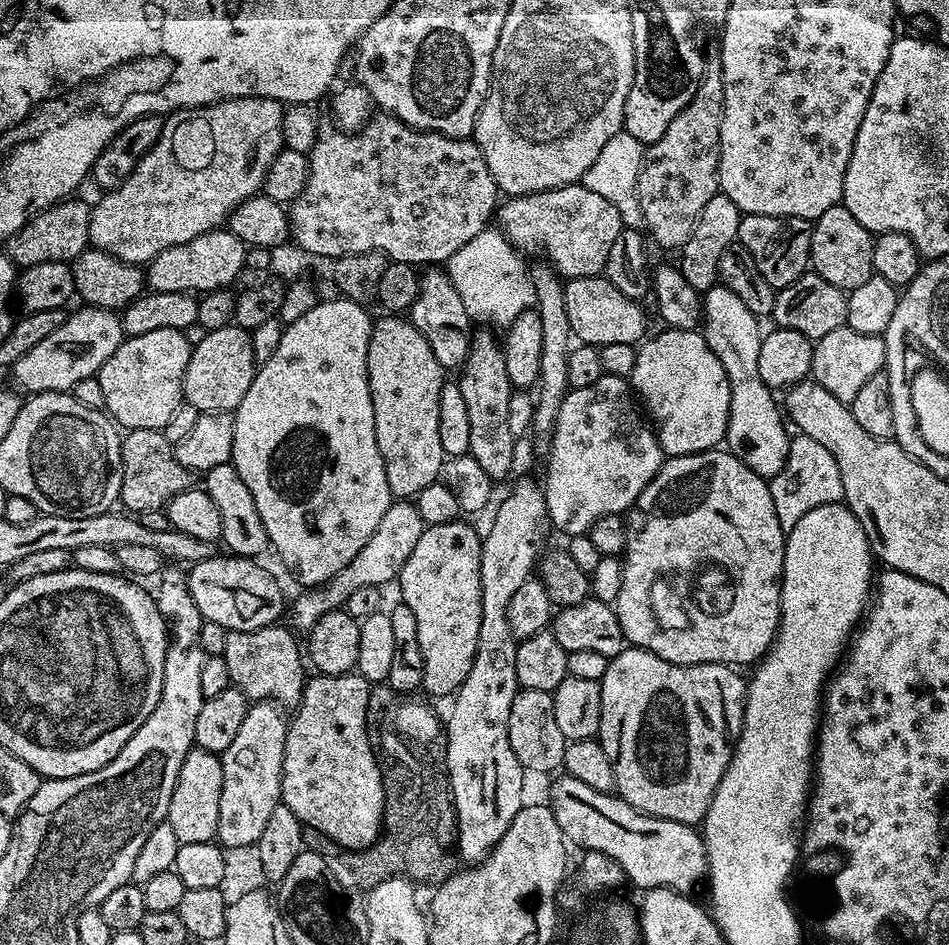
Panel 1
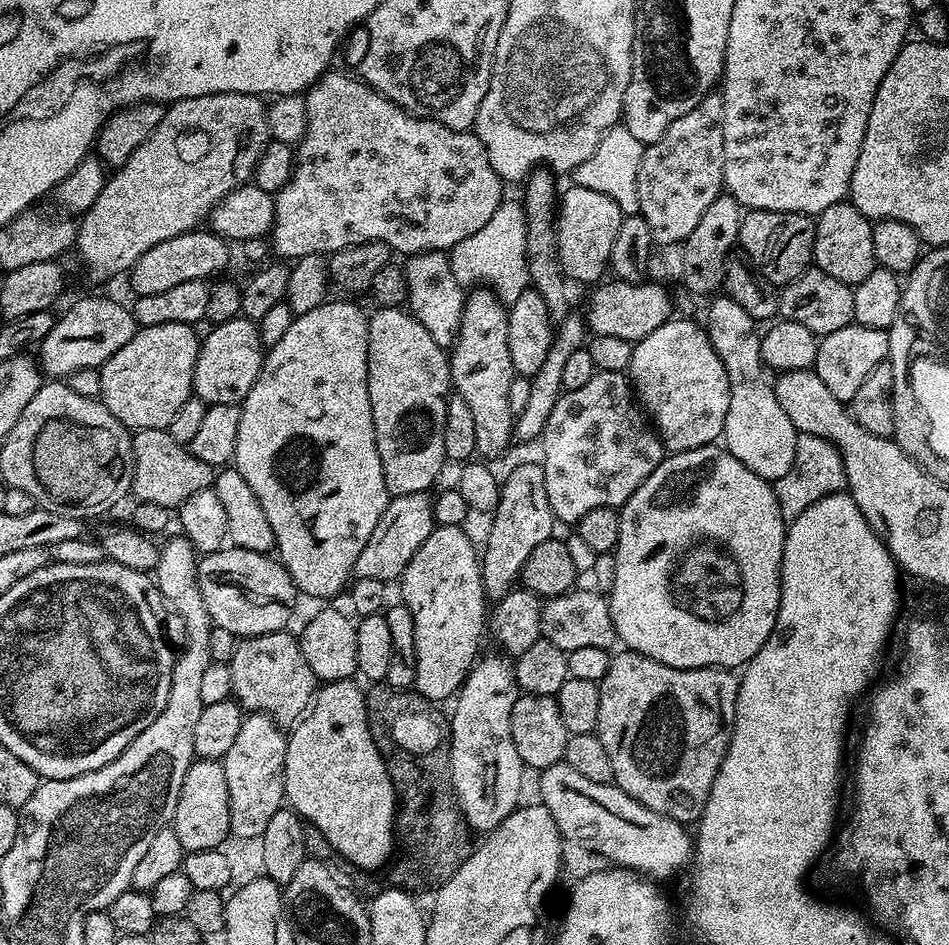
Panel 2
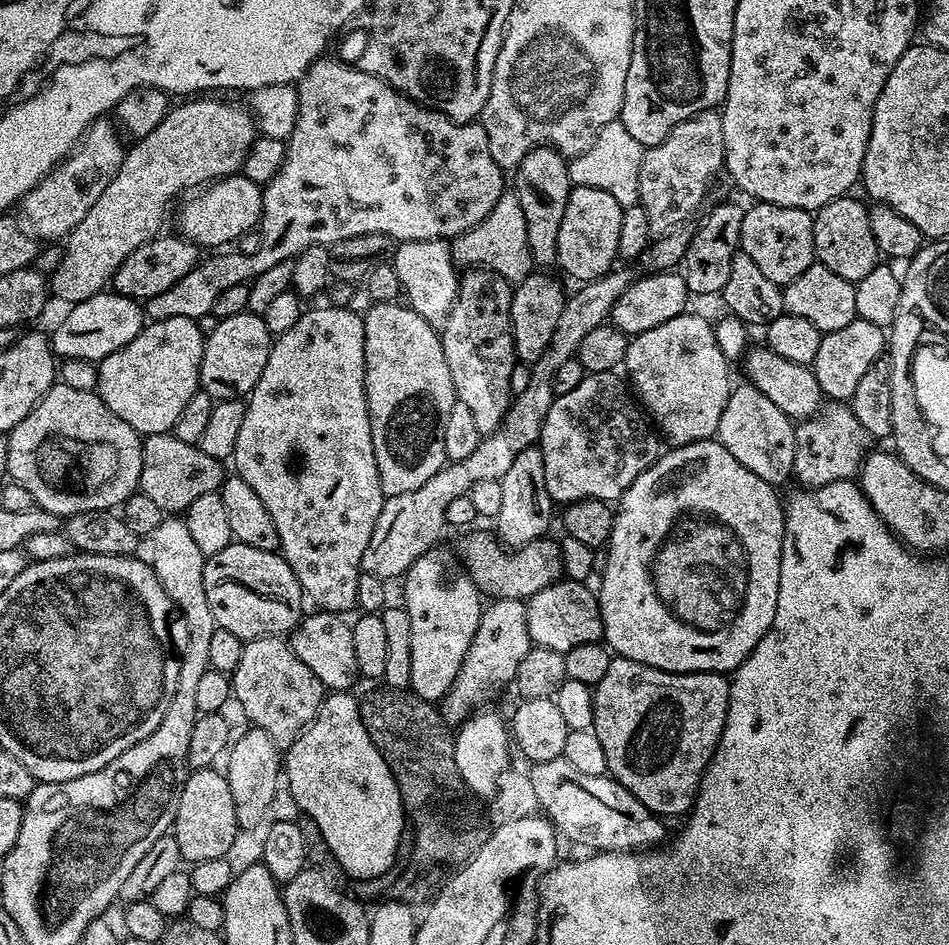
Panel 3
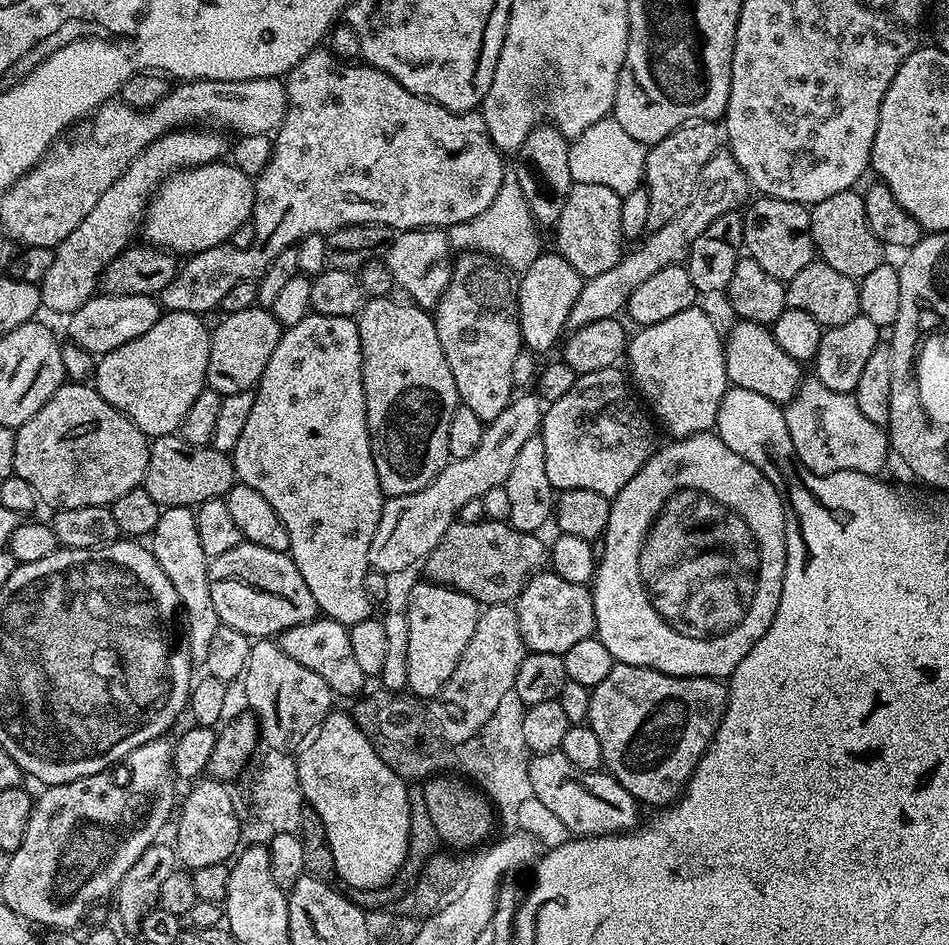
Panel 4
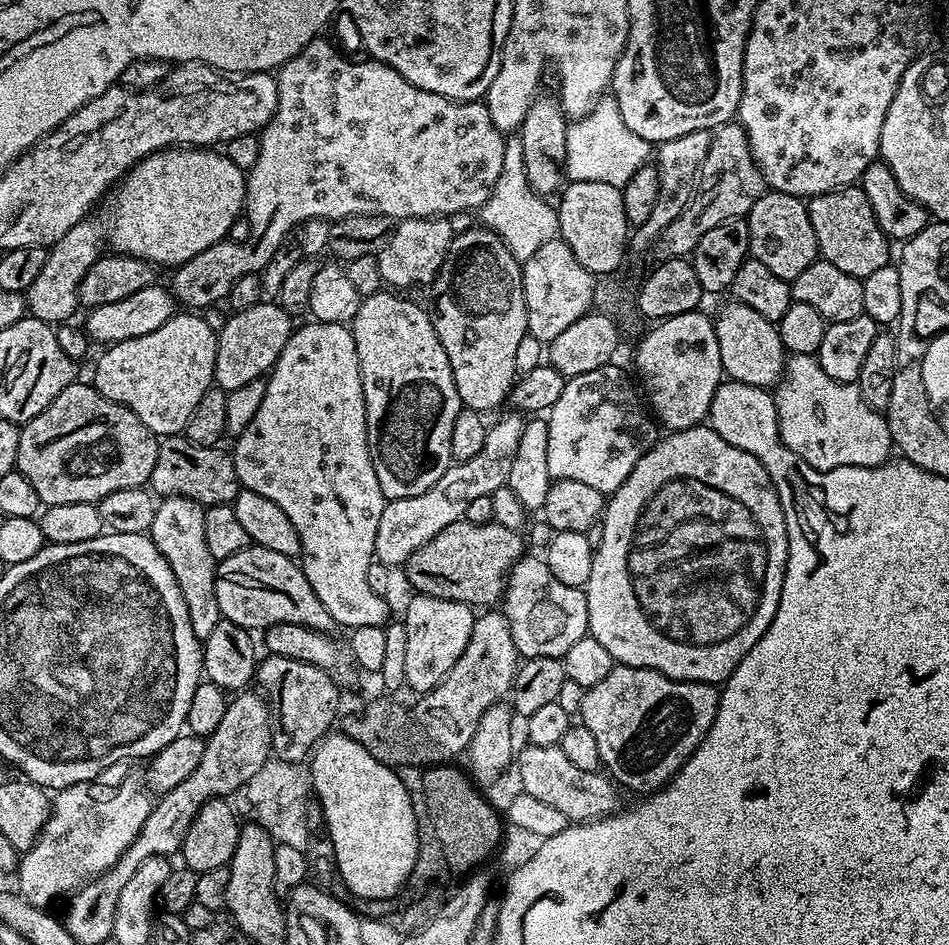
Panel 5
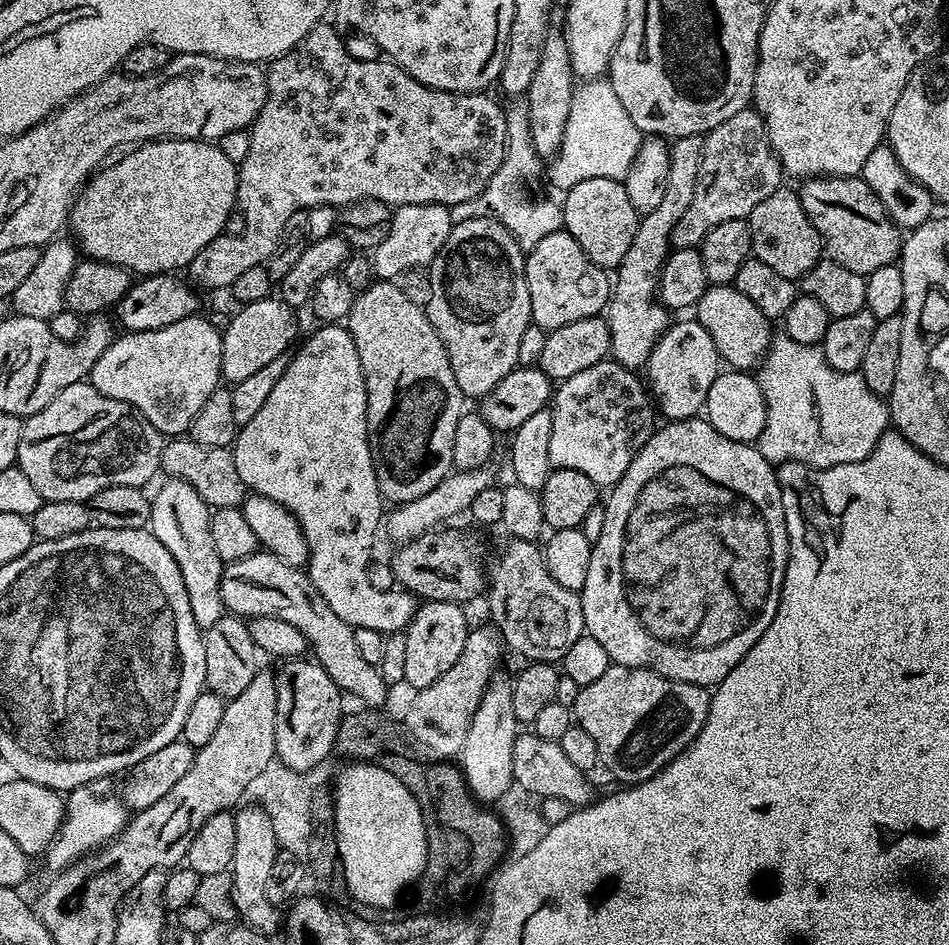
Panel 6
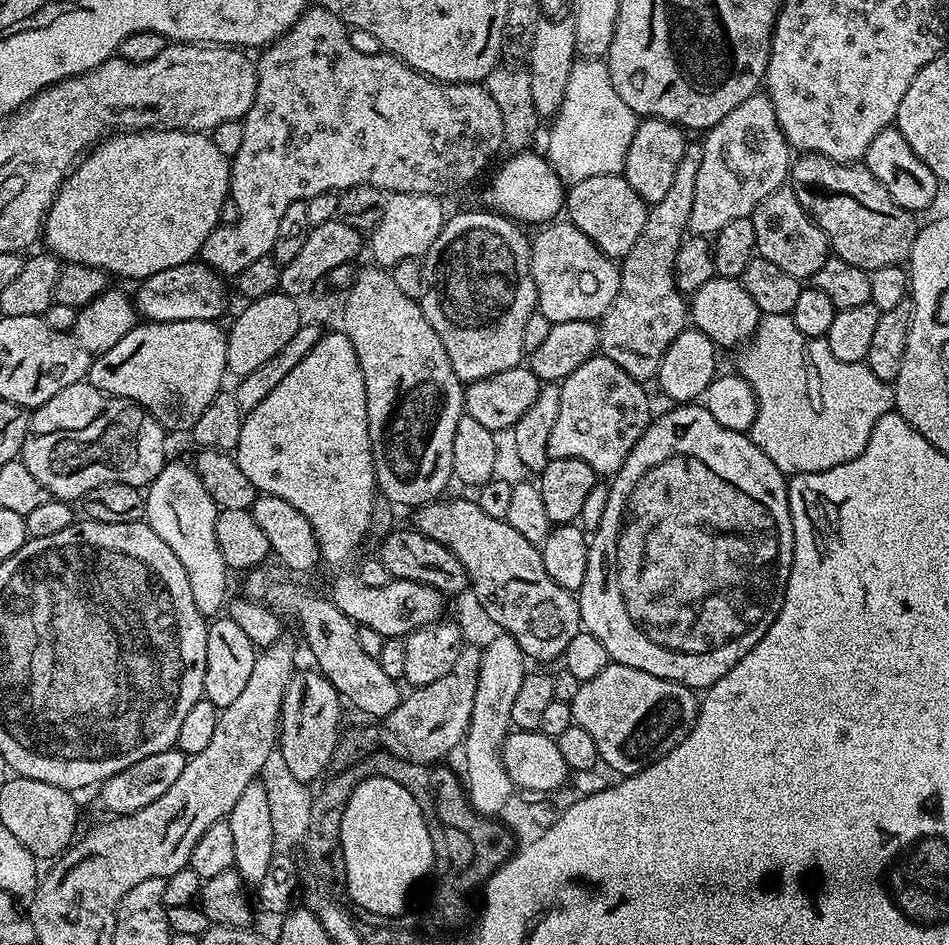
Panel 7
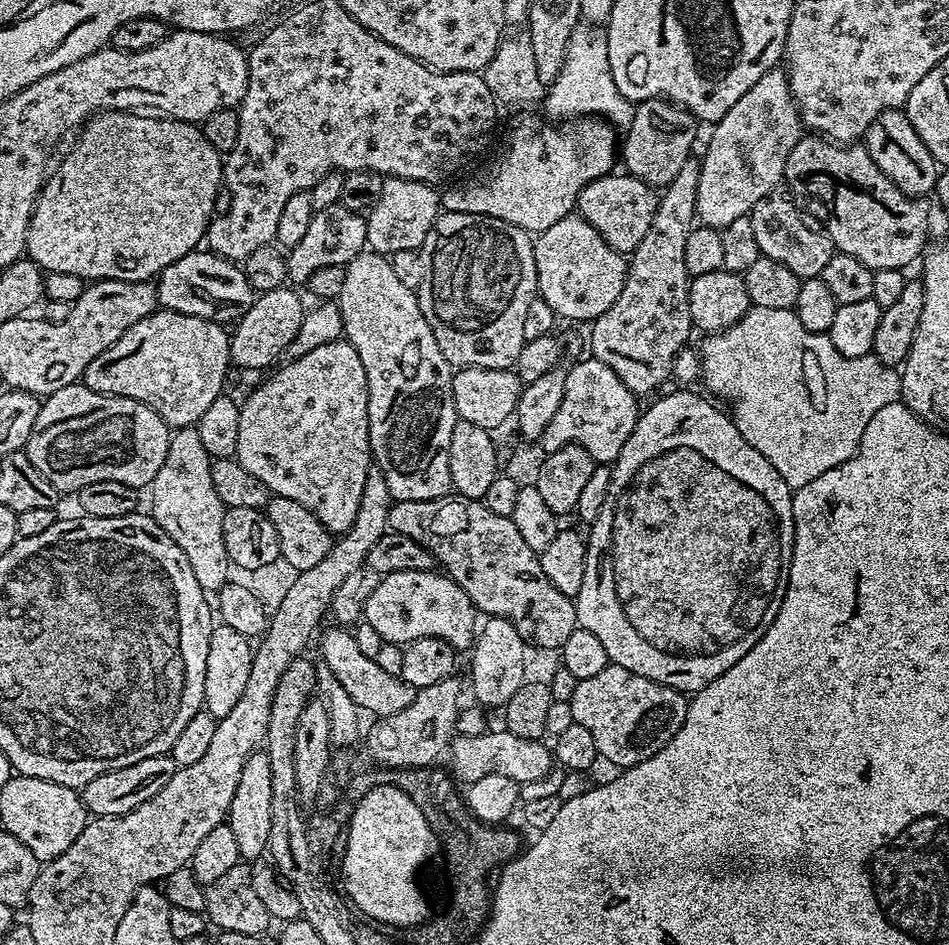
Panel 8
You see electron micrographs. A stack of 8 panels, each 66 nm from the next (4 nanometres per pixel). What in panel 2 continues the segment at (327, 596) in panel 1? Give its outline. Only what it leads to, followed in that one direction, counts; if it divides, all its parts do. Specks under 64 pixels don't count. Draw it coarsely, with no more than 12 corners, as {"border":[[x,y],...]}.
{"border":[[428,492],[389,499],[354,574],[403,576],[432,533]]}

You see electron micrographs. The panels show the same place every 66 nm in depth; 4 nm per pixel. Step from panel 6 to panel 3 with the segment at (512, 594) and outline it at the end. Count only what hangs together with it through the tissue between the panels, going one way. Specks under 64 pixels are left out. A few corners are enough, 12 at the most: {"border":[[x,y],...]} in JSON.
{"border":[[561,579],[526,603],[537,648],[601,643],[600,602]]}

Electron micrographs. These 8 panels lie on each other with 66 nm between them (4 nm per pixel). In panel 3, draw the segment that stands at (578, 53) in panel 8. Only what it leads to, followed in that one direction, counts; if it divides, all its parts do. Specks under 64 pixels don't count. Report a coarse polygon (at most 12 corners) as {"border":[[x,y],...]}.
{"border":[[619,119],[580,156],[573,185],[638,203],[645,147]]}

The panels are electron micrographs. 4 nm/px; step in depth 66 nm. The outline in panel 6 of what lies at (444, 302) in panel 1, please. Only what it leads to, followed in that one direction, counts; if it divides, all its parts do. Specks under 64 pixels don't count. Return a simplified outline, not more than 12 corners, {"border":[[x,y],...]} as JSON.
{"border":[[401,204],[371,253],[395,281],[427,269],[454,223],[446,204]]}

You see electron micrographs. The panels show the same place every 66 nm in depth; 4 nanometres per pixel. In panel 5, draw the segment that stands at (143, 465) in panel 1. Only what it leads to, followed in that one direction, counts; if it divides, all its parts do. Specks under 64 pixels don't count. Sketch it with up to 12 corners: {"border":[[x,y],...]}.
{"border":[[160,440],[150,488],[201,506],[242,487],[223,447]]}

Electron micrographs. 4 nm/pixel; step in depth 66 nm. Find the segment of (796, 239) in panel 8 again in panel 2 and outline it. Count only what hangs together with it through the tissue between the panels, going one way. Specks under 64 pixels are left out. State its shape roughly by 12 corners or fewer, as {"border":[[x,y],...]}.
{"border":[[748,210],[739,247],[783,286],[813,263],[816,222]]}

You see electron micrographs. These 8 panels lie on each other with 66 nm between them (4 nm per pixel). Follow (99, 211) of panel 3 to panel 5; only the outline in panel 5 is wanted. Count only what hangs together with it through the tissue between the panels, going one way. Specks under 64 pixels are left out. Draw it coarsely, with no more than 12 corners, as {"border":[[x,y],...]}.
{"border":[[79,220],[47,249],[26,312],[59,326],[102,255],[102,228]]}

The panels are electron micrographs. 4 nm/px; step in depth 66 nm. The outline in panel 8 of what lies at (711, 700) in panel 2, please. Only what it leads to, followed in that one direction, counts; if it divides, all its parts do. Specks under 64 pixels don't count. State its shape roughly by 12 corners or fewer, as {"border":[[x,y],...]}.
{"border":[[609,663],[577,680],[574,724],[601,761],[654,758],[689,697]]}

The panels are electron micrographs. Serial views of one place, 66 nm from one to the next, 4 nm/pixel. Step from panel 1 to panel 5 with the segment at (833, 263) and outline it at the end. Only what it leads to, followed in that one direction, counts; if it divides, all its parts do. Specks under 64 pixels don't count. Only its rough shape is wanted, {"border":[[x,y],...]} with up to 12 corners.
{"border":[[863,188],[807,205],[819,255],[863,281],[890,241]]}

